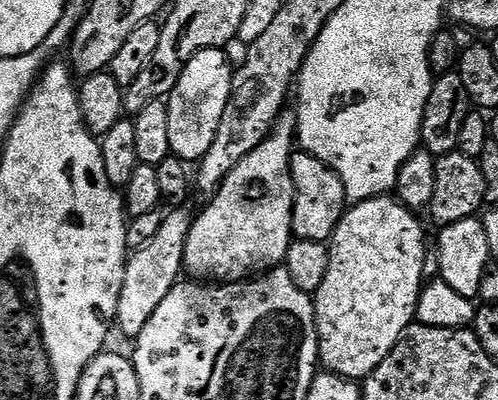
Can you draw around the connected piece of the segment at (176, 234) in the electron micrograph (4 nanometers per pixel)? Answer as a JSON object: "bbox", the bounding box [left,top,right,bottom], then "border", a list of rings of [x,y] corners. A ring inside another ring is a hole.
{"bbox":[117,206,193,338],"border":[[[175,206],[171,213],[164,215],[153,238],[143,248],[136,248],[127,257],[125,282],[121,286],[121,298],[117,306],[117,328],[120,328],[128,338],[134,338],[145,330],[145,322],[153,318],[153,310],[161,306],[165,294],[173,290],[175,284],[180,283],[181,273],[184,271],[185,242],[189,238],[193,212],[190,207]]]}

